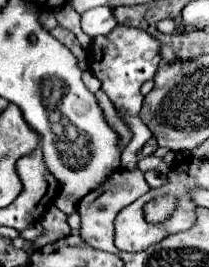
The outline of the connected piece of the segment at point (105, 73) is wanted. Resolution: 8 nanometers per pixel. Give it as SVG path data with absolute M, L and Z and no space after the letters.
M116 26L114 32L110 32L110 36L100 36L94 38L90 48L86 50L88 54L88 70L100 80L102 90L108 94L108 98L112 100L112 104L116 108L122 108L126 114L126 120L130 124L132 130L132 138L128 142L128 146L122 150L122 168L126 170L136 170L138 168L138 150L146 144L146 140L152 136L150 130L138 120L138 110L142 104L142 94L140 94L140 86L146 80L152 80L158 66L160 66L160 40L150 36L146 30L140 28L132 28L132 26Z

